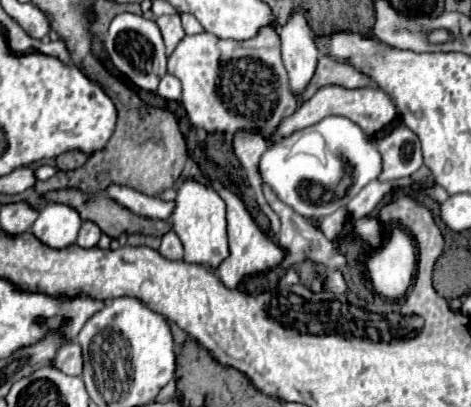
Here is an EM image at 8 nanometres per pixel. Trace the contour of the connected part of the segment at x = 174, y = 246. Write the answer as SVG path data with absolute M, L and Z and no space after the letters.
M167 231L163 237L161 237L161 247L159 247L159 253L167 259L183 259L183 247L181 247L181 241L179 237L173 233L173 231Z

